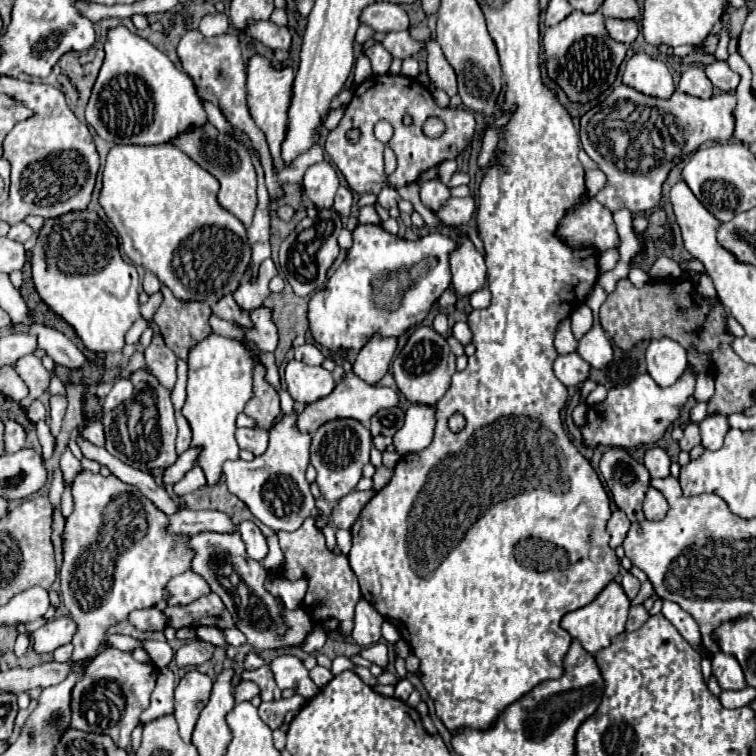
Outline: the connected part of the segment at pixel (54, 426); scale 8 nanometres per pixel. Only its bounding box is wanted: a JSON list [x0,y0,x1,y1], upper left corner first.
[49,395,67,435]

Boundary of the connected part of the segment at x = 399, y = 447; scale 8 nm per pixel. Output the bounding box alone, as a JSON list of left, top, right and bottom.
[393,405,435,455]

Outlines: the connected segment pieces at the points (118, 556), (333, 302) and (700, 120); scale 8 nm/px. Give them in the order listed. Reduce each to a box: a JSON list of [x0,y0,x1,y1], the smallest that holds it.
[[59,471,193,663],[307,225,457,355],[581,85,733,213]]

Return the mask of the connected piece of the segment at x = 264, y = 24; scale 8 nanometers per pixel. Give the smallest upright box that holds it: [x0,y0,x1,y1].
[249,21,291,49]

